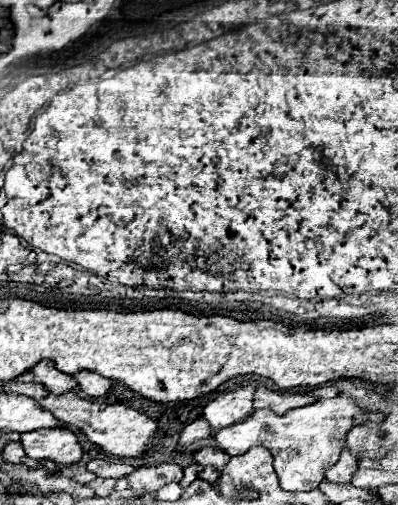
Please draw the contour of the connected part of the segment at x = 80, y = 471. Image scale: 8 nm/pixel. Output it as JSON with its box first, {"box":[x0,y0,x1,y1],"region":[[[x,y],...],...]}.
{"box":[60,463,96,485],"region":[[[74,463],[74,465],[68,465],[68,467],[62,467],[60,473],[66,475],[66,477],[70,477],[70,479],[74,479],[74,481],[78,481],[78,483],[82,483],[82,485],[86,485],[86,483],[90,483],[90,481],[96,479],[96,473],[88,471],[88,469],[86,469],[84,465],[80,465],[80,463]]]}

